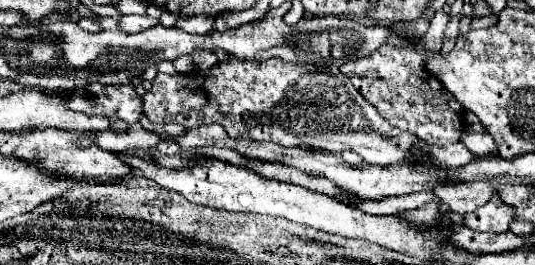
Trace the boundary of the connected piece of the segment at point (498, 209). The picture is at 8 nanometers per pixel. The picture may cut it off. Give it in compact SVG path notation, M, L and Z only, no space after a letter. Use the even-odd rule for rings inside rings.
M496 195L486 205L464 215L466 225L472 231L492 231L492 233L508 231L512 217L514 217L514 209L504 201L500 201L500 197Z

